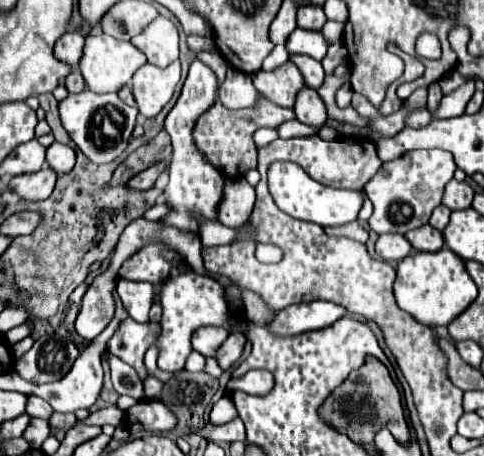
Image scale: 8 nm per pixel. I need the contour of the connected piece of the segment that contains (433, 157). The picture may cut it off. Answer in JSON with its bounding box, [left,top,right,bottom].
[364,149,456,235]

